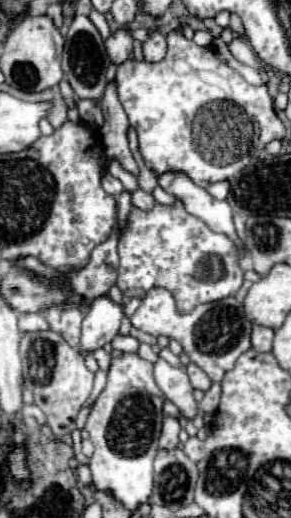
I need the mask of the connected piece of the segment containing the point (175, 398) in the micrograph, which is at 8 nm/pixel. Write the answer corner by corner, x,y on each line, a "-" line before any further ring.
159,358
155,362
153,376
155,376
157,386
163,390
165,398
171,400
179,408
181,416
185,416
187,420
193,420
199,414
197,402
193,398
193,386
183,368
175,368

